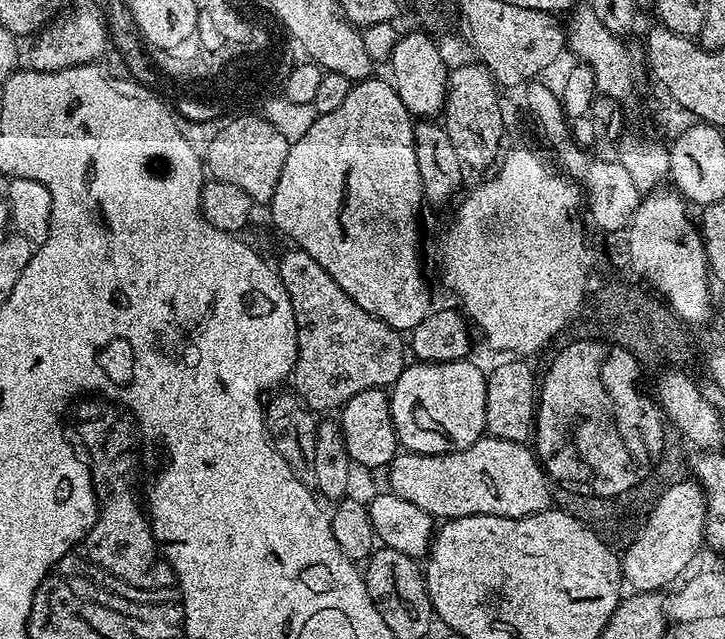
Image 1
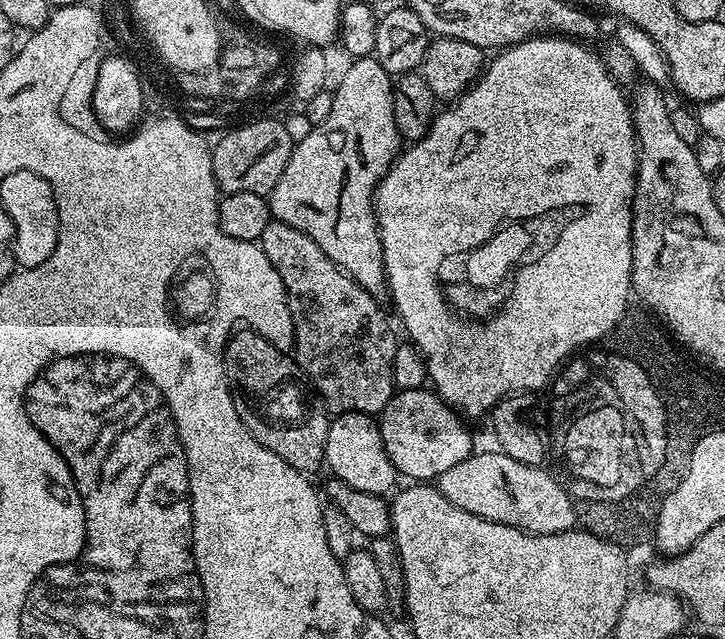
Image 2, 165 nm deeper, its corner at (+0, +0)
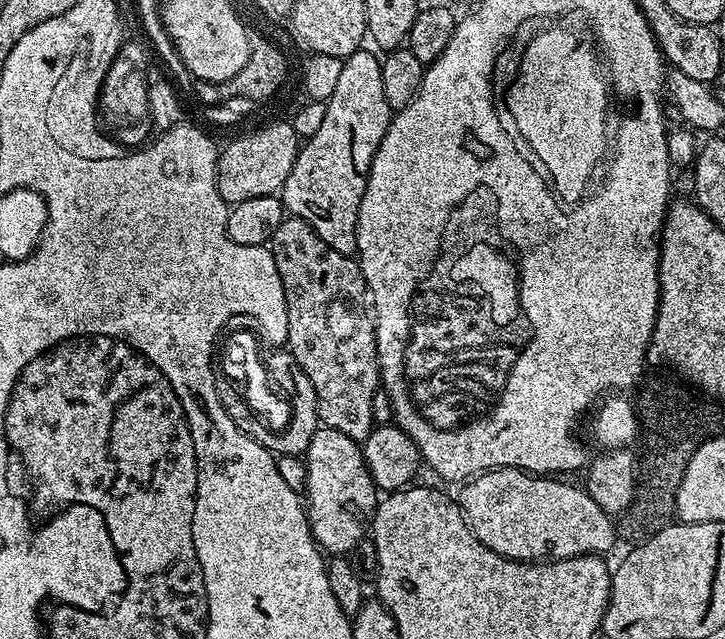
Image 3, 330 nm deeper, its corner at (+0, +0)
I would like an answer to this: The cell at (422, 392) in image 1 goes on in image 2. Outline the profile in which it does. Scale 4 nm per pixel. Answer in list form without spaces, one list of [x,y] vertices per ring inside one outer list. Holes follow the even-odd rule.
[[[423,387],[397,391],[378,416],[382,446],[386,446],[386,454],[401,477],[409,476],[407,479],[412,482],[432,482],[474,451],[472,432],[463,419],[435,390]]]

